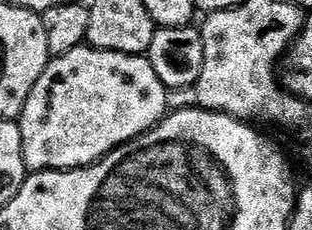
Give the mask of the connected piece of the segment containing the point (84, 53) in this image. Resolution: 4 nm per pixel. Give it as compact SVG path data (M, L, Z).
M90 45L54 56L48 62L45 73L41 73L37 85L33 85L33 93L29 93L29 101L25 101L25 109L17 120L28 172L72 171L98 163L110 151L116 151L138 135L153 130L168 114L167 98L167 87L161 77L153 73L153 65L144 56L106 51Z

